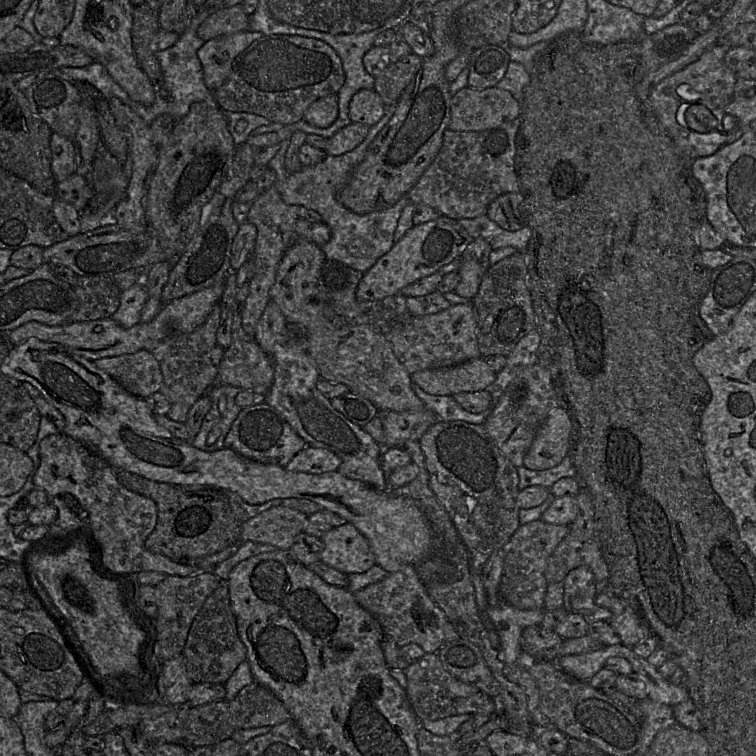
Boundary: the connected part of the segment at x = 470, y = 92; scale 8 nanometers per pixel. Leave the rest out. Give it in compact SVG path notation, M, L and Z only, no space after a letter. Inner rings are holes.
M469 86L453 95L450 105L448 130L484 131L497 128L519 117L520 105L512 94L504 89L489 87L473 89Z

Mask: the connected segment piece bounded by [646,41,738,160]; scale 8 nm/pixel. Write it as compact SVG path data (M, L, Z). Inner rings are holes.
M719 41L697 61L659 82L647 98L647 107L655 114L677 150L689 160L710 156L725 146L726 135L722 129L722 119L726 105L735 94L738 79L736 73L724 63L724 57L730 48ZM681 85L688 85L699 93L700 99L696 102L682 99L677 93L677 88Z

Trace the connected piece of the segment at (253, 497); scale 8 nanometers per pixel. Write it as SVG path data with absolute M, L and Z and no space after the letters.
M29 339L20 345L11 346L9 354L2 362L1 372L21 383L27 382L35 387L41 396L63 415L66 422L63 434L84 445L112 467L155 482L181 487L201 485L231 491L250 505L260 505L273 499L285 498L313 501L322 510L331 511L352 523L368 540L376 565L388 573L397 572L406 565L416 566L433 554L433 530L424 512L411 497L394 495L390 490L377 490L361 481L349 479L337 470L322 474L291 472L284 467L242 457L225 447L214 452L199 450L191 442L181 441L159 426L146 400L131 396L93 361L72 354L60 344Z

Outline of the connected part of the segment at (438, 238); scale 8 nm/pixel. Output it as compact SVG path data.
M441 215L435 220L413 225L398 242L394 243L389 252L363 274L356 290L356 299L363 302L399 296L405 286L432 275L454 259L461 258L472 240L457 220L446 216Z

